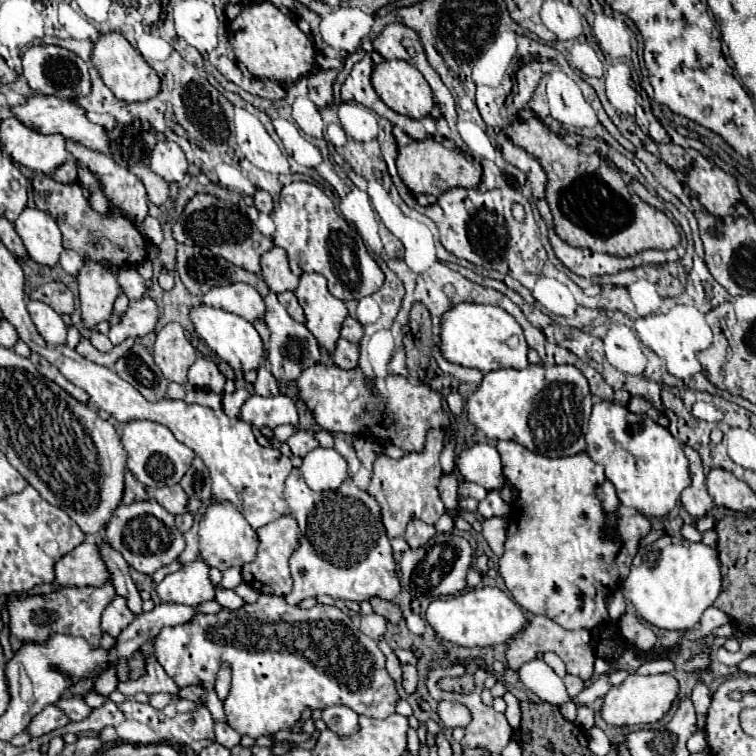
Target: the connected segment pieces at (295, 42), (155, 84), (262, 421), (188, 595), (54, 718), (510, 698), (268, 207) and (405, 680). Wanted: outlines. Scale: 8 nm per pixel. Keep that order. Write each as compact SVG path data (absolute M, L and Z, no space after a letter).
M256 3L242 9L230 25L230 43L236 59L260 79L276 79L278 83L292 83L304 77L314 67L316 49L308 35L300 31L296 21L282 13L272 3Z
M106 33L94 43L92 59L96 69L100 71L100 77L104 79L106 87L122 101L136 103L136 101L146 101L152 99L154 95L160 93L160 77L158 73L144 61L140 51L132 47L124 35L120 33Z
M252 395L244 405L240 407L242 421L262 429L262 427L278 427L278 425L296 425L298 423L298 411L294 405L294 399L286 395L276 395L276 397L260 397Z
M196 559L184 563L180 571L164 577L162 583L156 585L156 591L166 603L184 603L198 605L214 599L214 585L210 583L210 567Z
M50 705L48 709L44 709L44 713L40 713L40 717L36 717L36 721L32 721L32 725L28 725L28 731L32 733L32 737L40 737L54 729L66 727L68 723L70 723L68 715L56 705Z
M506 692L503 696L506 702L507 708L505 711L505 716L510 723L511 727L516 730L520 727L521 723L521 710L519 700L511 693Z
M256 189L256 193L254 193L254 205L256 205L256 209L258 211L262 211L262 213L272 213L272 209L274 209L274 203L272 203L272 197L266 193L266 191L262 191L262 189Z
M402 665L402 687L406 693L414 693L418 683L418 673L414 665Z

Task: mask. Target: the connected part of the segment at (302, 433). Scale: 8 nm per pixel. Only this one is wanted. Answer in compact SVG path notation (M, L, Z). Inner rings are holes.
M298 429L298 431L294 431L294 433L288 437L286 443L290 445L292 453L294 453L294 455L300 455L300 457L306 457L308 451L312 451L312 449L318 447L318 441L316 441L316 437L314 437L314 431L308 431L308 429Z

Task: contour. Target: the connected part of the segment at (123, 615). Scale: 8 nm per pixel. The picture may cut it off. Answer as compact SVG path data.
M116 595L110 605L102 613L102 631L110 637L118 637L122 629L126 629L134 621L134 613L126 607L126 597Z

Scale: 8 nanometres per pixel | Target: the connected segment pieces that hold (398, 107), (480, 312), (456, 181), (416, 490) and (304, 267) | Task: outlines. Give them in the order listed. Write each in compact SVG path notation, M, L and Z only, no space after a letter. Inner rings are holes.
M384 61L374 67L372 85L378 97L396 113L410 119L428 117L434 95L422 73L406 61Z
M458 303L450 307L442 315L442 331L440 331L440 351L446 361L462 365L462 367L476 367L480 371L494 371L502 367L524 369L528 365L528 345L522 333L522 327L516 319L500 307L494 305L478 305L478 303ZM510 335L518 335L518 347L510 349L506 339Z
M436 139L410 141L406 147L400 147L396 167L404 185L412 193L424 193L424 195L436 195L436 197L454 187L466 187L466 189L478 187L482 176L482 172L464 157L462 151L446 149Z
M430 429L422 451L404 453L404 457L400 459L390 459L386 455L376 457L368 493L372 493L376 501L382 505L382 521L390 539L402 537L410 519L420 519L428 525L434 525L444 515L444 503L438 493L438 479L442 475L438 461L442 451L442 439L444 439L442 429Z
M292 181L286 185L280 193L280 203L272 213L272 221L276 225L274 245L286 249L292 271L296 275L304 271L322 273L328 279L330 293L342 301L358 301L372 295L384 283L384 273L368 253L362 237L336 213L334 203L316 185L306 181Z

